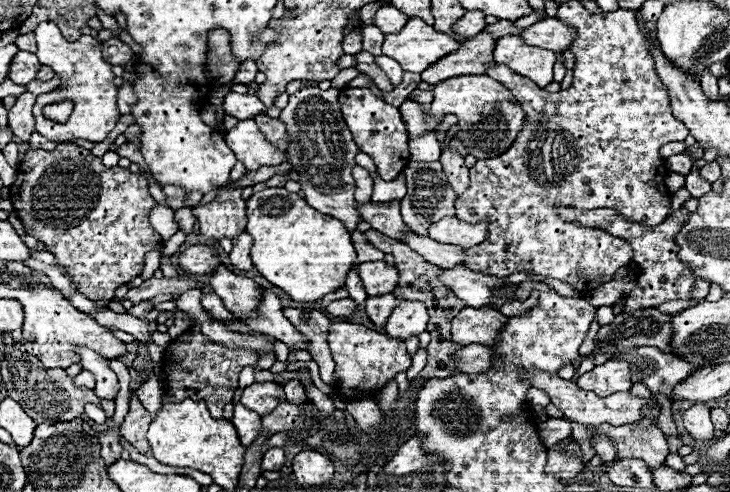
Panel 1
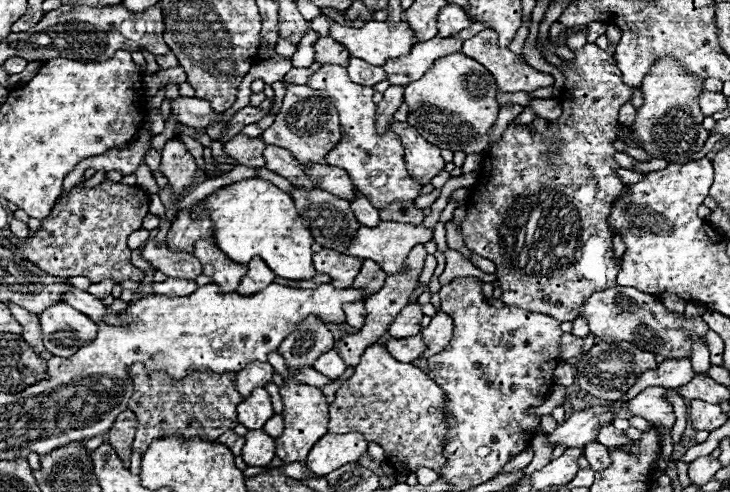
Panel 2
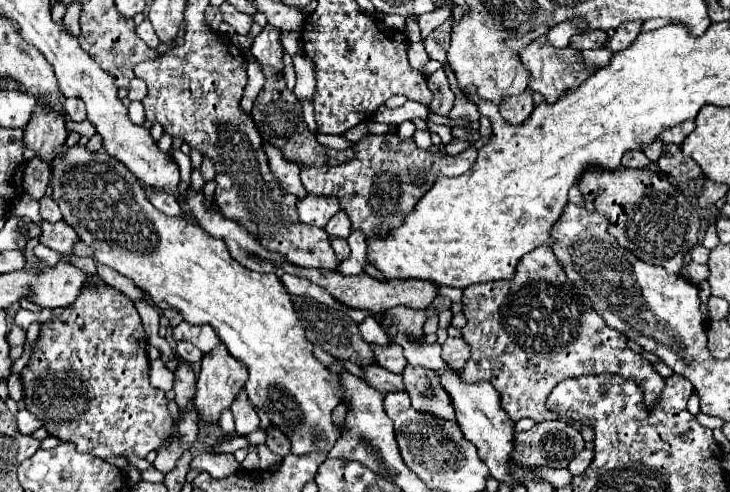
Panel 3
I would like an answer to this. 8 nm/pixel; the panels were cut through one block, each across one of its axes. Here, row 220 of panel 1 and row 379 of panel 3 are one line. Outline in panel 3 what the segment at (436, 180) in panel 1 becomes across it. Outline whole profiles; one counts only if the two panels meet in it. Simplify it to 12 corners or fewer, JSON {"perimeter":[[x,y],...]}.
{"perimeter":[[426,368],[402,376],[416,410],[454,420],[448,392]]}

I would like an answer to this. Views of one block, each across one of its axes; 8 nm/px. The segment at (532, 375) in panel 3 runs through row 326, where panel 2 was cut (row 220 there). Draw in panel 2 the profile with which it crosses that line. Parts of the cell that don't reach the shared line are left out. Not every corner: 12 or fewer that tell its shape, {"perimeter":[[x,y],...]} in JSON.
{"perimeter":[[586,42],[562,114],[512,120],[462,222],[508,306],[572,322],[616,286],[630,100]]}

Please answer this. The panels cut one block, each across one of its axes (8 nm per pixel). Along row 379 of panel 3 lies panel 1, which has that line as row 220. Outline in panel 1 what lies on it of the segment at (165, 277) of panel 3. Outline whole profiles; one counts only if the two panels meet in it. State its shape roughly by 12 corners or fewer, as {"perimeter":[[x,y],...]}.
{"perimeter":[[286,188],[246,200],[256,270],[294,302],[344,286],[344,224]]}

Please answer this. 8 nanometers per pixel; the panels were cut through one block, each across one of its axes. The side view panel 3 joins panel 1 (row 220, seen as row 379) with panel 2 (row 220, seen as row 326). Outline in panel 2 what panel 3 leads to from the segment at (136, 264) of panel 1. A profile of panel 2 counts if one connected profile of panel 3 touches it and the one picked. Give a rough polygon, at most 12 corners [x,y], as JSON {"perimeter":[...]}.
{"perimeter":[[72,186],[16,246],[52,276],[142,282],[150,194]]}

